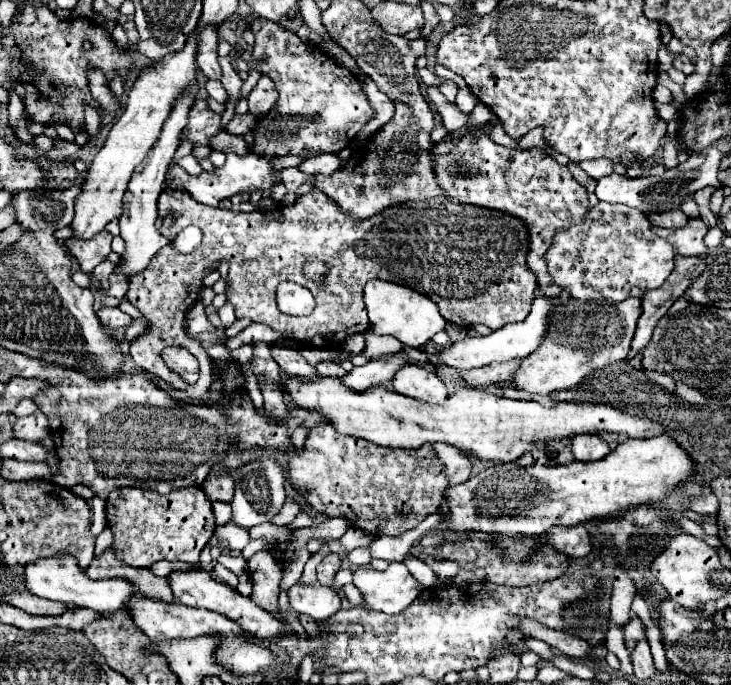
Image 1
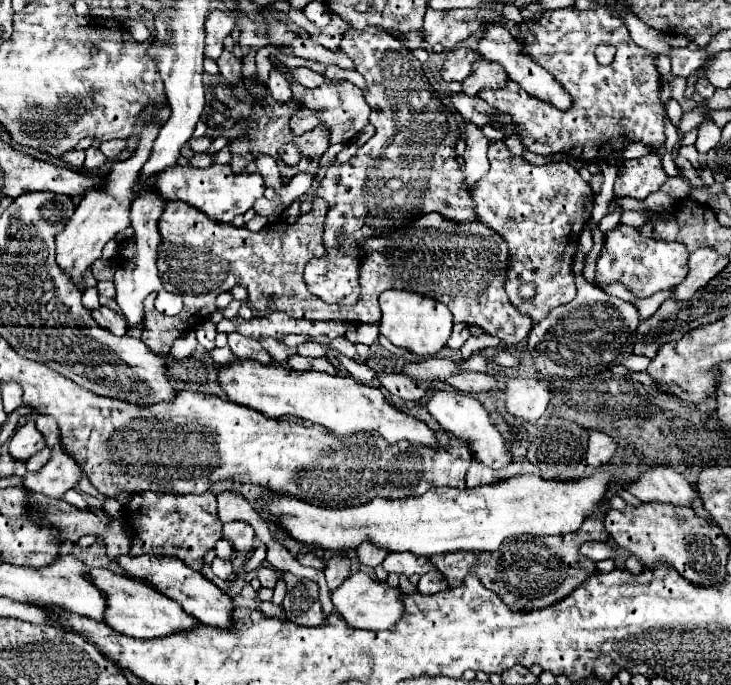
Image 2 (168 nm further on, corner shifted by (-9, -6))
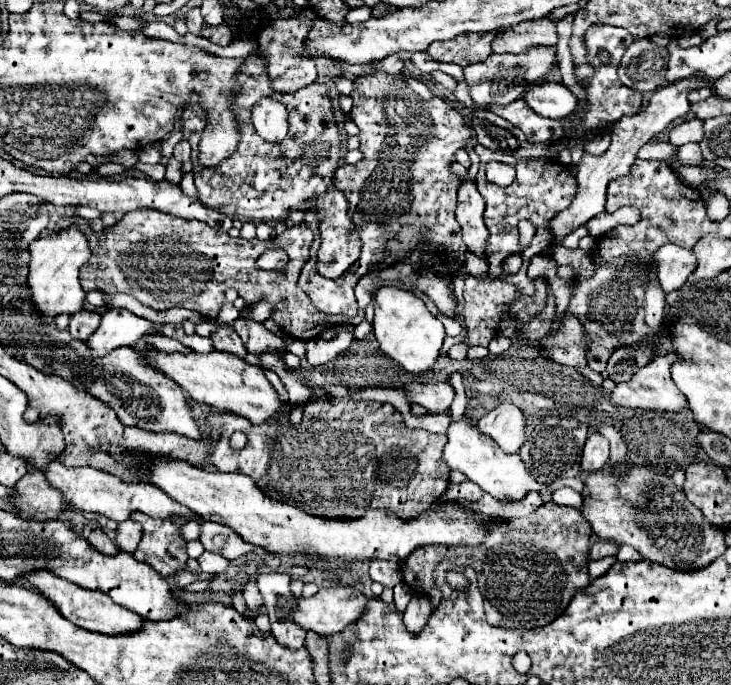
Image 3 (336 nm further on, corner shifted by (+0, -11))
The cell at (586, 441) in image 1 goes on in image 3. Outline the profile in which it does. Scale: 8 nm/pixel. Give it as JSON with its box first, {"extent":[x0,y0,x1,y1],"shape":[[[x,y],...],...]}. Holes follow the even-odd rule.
{"extent":[581,433,609,473],"shape":[[[591,433],[583,447],[581,469],[587,473],[599,471],[607,465],[607,461],[609,461],[609,441],[599,433]]]}

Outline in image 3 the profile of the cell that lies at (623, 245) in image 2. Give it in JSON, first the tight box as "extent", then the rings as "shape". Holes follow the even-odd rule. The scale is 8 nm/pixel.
{"extent":[651,245,697,293],"shape":[[[663,245],[657,251],[655,259],[657,259],[657,267],[651,267],[651,269],[657,269],[657,279],[659,279],[665,293],[679,289],[687,281],[687,277],[697,269],[695,253],[691,249],[683,249],[683,247],[677,247],[677,245]]]}

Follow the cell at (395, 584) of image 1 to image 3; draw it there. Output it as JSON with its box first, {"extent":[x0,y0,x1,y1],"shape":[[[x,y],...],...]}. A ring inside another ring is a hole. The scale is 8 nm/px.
{"extent":[291,585,367,637],"shape":[[[337,585],[337,587],[329,587],[329,589],[319,589],[309,599],[305,599],[305,597],[297,599],[297,607],[293,609],[291,619],[295,625],[299,625],[305,631],[311,629],[319,635],[331,637],[335,633],[341,633],[349,623],[357,621],[361,617],[361,611],[365,611],[365,603],[367,603],[367,597],[361,595],[357,589]]]}

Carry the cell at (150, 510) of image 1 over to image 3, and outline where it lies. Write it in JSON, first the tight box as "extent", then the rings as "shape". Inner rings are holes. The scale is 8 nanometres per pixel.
{"extent":[131,515,187,577],"shape":[[[131,515],[143,525],[143,539],[133,557],[151,565],[161,577],[173,577],[175,571],[185,569],[187,551],[179,525],[173,519],[153,519],[149,515]]]}

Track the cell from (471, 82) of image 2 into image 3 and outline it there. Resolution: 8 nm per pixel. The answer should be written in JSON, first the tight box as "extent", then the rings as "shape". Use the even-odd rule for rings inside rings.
{"extent":[465,45,559,107],"shape":[[[531,45],[523,53],[513,55],[513,53],[493,53],[487,57],[483,63],[475,63],[473,67],[465,69],[465,79],[471,91],[473,101],[479,107],[487,105],[509,105],[511,101],[521,99],[525,87],[545,83],[547,73],[557,69],[559,59],[557,59],[557,49],[555,47],[545,47],[545,45]]]}

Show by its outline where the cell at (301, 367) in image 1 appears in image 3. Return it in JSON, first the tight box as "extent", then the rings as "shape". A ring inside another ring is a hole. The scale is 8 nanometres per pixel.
{"extent":[233,317,285,355],"shape":[[[239,317],[233,323],[233,329],[237,331],[237,335],[243,339],[245,349],[253,355],[261,355],[261,353],[269,353],[275,349],[283,349],[285,341],[277,335],[273,335],[271,331],[267,331],[261,323],[247,319],[247,317]]]}

